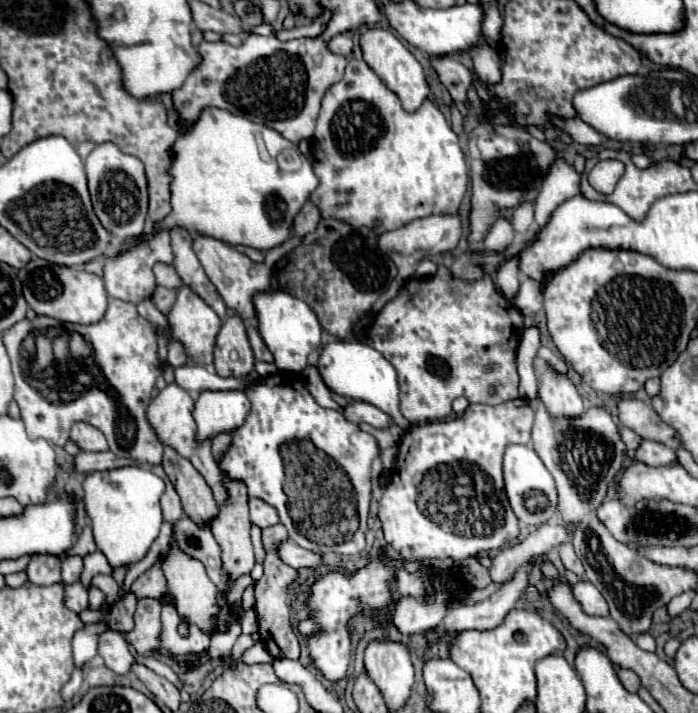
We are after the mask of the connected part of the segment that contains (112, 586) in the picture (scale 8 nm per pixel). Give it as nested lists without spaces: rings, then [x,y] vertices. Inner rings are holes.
[[[96,575],[92,579],[92,587],[102,589],[108,603],[116,603],[118,601],[118,583],[114,581],[112,575]]]

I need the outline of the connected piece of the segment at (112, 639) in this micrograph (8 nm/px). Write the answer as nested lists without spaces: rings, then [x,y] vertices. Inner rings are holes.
[[[104,631],[98,637],[98,653],[104,659],[104,665],[118,675],[130,673],[134,657],[128,651],[128,643],[124,641],[122,633],[118,631]]]

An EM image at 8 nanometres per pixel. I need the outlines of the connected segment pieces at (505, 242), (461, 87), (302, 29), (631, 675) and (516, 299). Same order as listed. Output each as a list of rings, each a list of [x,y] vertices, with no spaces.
[[[498,217],[484,237],[484,249],[486,251],[506,251],[512,245],[512,239],[514,239],[514,229],[510,221],[504,217]]]
[[[456,57],[432,59],[432,63],[436,73],[440,75],[440,81],[450,91],[454,105],[460,109],[462,115],[466,115],[466,91],[472,85],[472,73]]]
[[[326,11],[326,13],[324,13],[322,17],[318,17],[316,21],[300,21],[294,29],[290,29],[290,31],[276,31],[274,35],[276,35],[280,41],[300,39],[300,37],[318,37],[318,35],[326,29],[330,17],[332,17],[332,11]]]
[[[620,669],[618,671],[618,677],[620,677],[624,689],[628,689],[630,693],[636,693],[640,689],[640,685],[642,685],[640,683],[640,677],[634,671],[630,671],[630,669]]]
[[[532,279],[522,281],[518,293],[512,297],[512,305],[516,305],[522,315],[536,315],[542,309],[542,285]]]

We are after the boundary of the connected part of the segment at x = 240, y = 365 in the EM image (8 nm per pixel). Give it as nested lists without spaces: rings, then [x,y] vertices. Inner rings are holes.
[[[238,315],[228,317],[218,333],[214,367],[220,377],[248,377],[254,371],[254,353]]]

